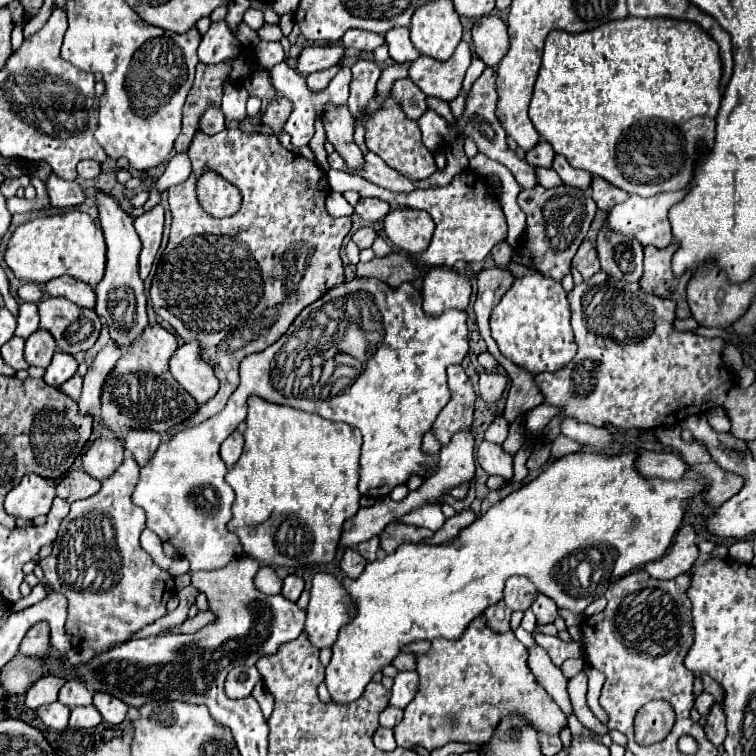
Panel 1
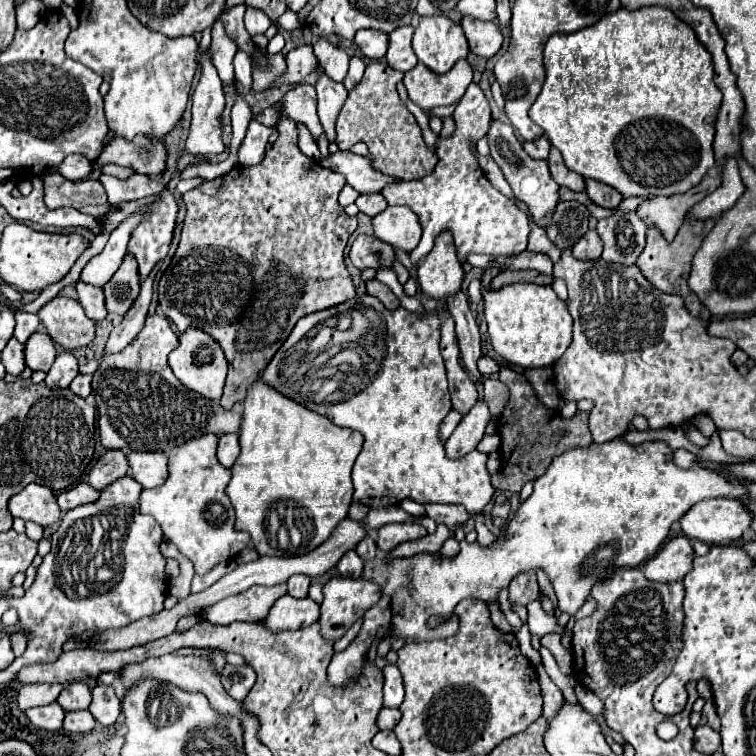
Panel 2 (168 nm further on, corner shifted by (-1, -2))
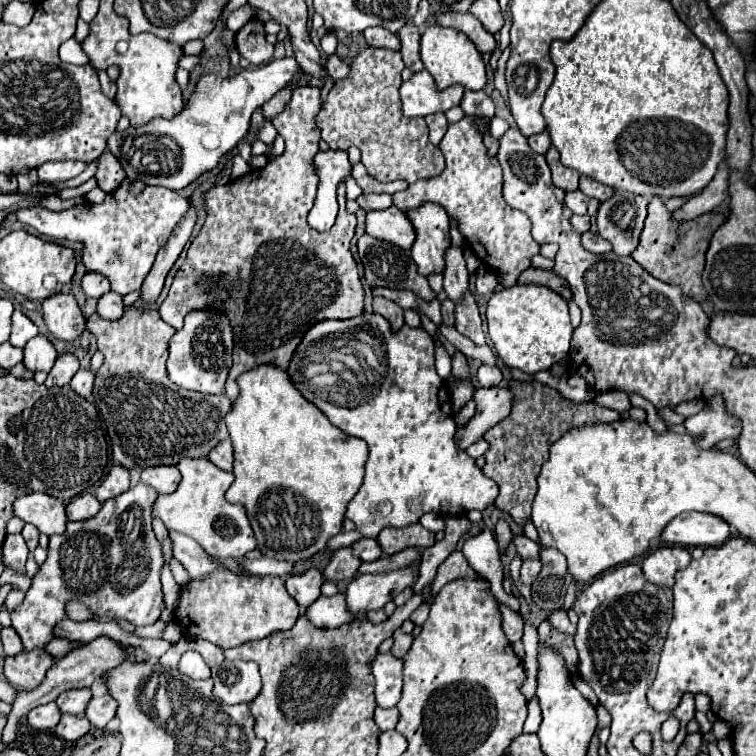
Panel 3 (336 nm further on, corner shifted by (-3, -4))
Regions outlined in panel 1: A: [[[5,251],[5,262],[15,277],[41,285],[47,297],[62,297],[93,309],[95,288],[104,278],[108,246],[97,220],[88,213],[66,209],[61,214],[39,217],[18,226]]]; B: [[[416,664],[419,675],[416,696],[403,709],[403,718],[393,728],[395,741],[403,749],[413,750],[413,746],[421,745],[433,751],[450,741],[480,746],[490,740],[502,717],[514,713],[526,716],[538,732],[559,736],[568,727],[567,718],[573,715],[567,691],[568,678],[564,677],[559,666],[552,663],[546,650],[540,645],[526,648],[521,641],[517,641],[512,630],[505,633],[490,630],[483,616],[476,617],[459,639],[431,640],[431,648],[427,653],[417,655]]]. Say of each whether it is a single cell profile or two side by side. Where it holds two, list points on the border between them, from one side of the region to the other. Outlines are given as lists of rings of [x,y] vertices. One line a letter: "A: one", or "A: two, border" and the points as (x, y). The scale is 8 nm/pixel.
A: two, border (41, 285), (51, 278), (68, 274), (82, 280), (93, 289)
B: two, border (529, 648), (527, 659), (529, 669), (537, 682), (553, 698), (566, 718)

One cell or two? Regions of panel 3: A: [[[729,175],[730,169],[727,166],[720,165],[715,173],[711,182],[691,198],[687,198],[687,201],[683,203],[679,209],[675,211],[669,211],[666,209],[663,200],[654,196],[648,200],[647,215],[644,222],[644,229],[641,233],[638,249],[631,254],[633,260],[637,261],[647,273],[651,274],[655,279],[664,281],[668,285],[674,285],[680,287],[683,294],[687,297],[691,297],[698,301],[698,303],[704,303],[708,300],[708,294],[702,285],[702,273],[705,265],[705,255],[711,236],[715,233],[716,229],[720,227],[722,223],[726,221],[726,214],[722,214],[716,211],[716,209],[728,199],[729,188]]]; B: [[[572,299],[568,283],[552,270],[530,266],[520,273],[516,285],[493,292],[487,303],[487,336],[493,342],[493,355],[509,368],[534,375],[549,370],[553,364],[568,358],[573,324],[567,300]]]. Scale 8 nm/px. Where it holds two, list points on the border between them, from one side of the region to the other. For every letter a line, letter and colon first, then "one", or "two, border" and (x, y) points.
A: two, border (715, 211), (704, 212), (690, 220), (684, 221), (674, 220), (669, 215), (672, 212)
B: two, border (516, 284), (542, 284), (554, 290), (566, 300)

